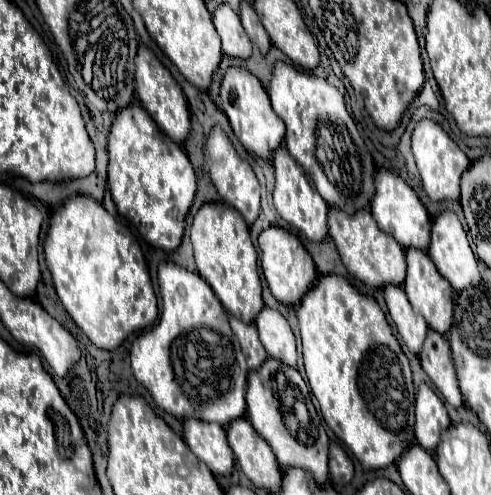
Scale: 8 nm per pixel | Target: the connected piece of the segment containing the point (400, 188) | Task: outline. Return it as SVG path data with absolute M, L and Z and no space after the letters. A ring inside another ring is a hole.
M379 170L375 174L375 196L371 200L371 214L377 222L377 226L383 232L391 234L403 248L427 250L429 232L431 232L429 214L427 214L425 206L421 204L421 200L417 198L417 194L397 174L391 174L389 170Z

